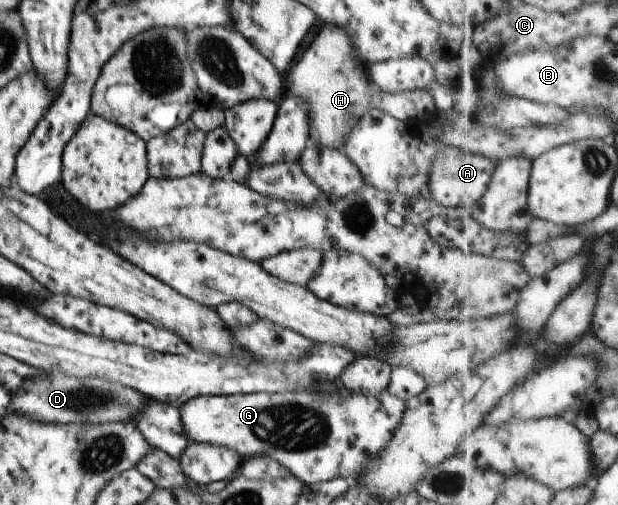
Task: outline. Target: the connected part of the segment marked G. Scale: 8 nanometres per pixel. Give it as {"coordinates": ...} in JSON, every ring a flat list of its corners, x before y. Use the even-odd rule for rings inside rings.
{"coordinates":[[343,385,341,389,329,395,317,395,303,390,283,393,253,392,229,396,205,395,195,397,180,407,183,431,189,437,189,443,208,443,225,447,229,451,235,451,243,459,261,454,275,457,307,486,335,477,343,477,353,484,361,473,369,469,371,459,375,459,393,439,393,433,401,425,404,412,405,402,391,395,388,389,383,390,378,396,372,396,352,392]]}

